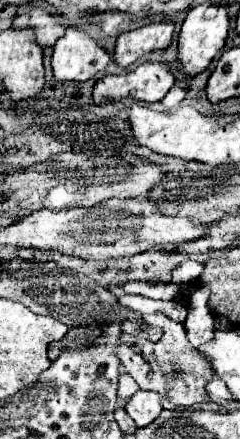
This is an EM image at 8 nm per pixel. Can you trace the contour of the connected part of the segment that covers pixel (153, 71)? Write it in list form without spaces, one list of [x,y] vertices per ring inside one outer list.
[[[143,62],[133,72],[119,76],[109,74],[97,80],[93,88],[93,102],[99,104],[107,98],[135,98],[143,102],[159,102],[165,98],[173,84],[175,76],[165,62]]]

